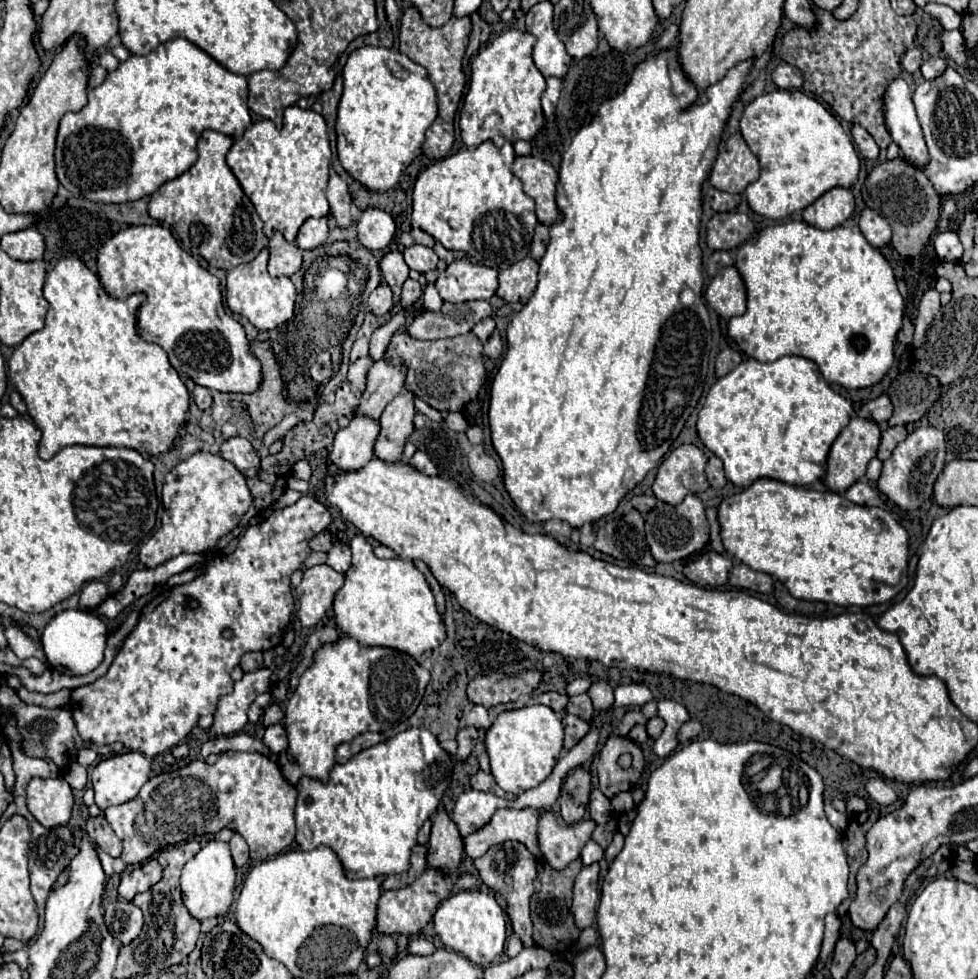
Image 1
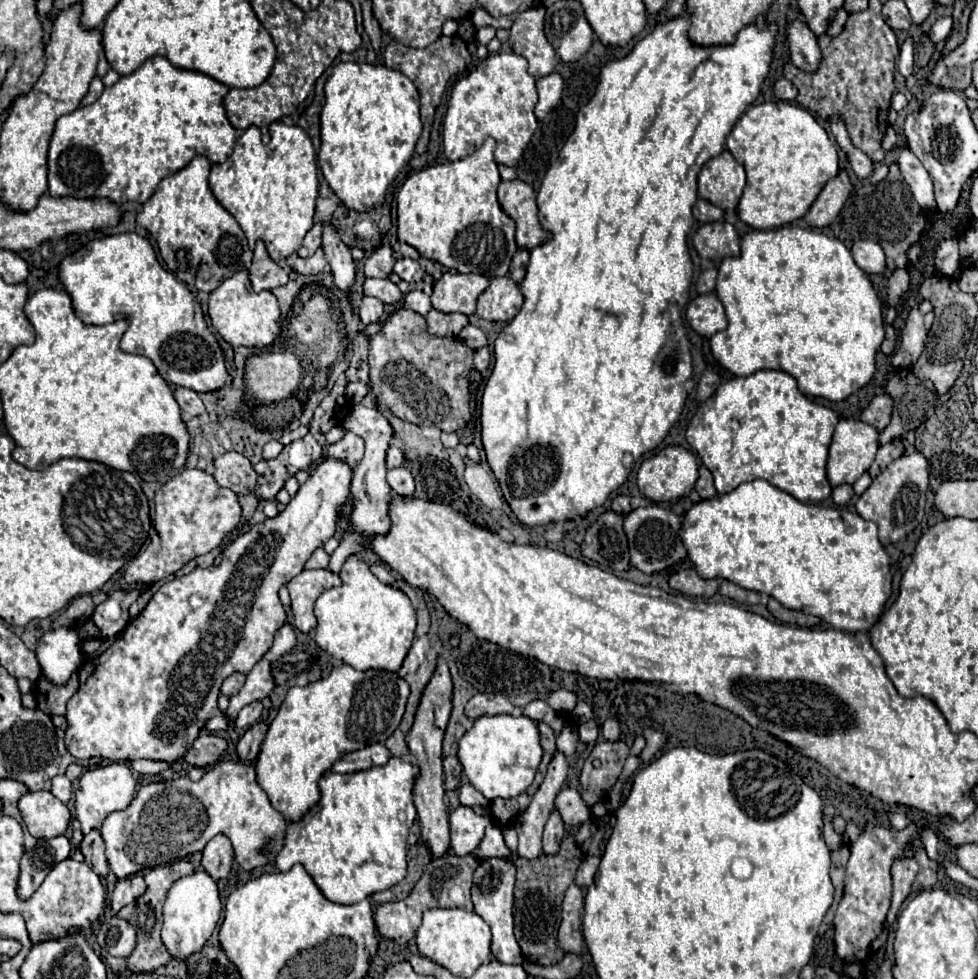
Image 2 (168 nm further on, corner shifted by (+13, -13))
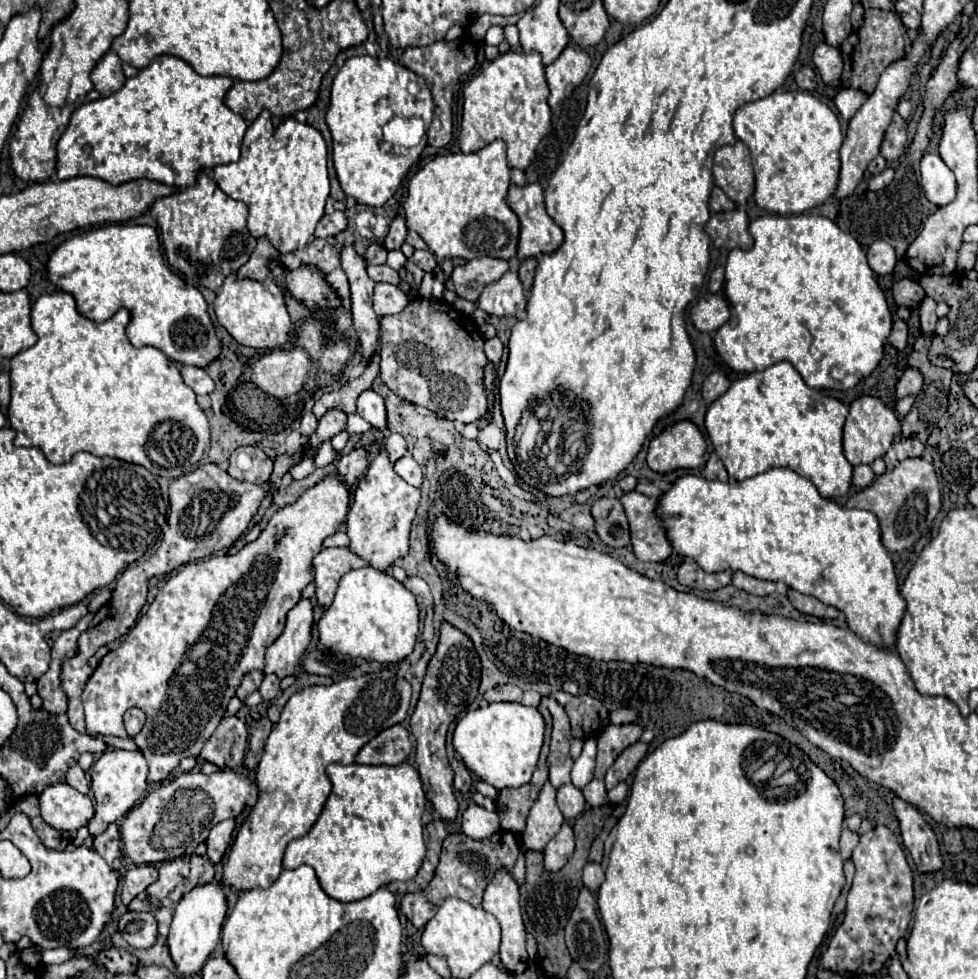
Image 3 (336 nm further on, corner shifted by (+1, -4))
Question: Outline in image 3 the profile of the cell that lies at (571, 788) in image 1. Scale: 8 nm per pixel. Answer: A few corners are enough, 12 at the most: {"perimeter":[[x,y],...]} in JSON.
{"perimeter":[[562,825],[544,849],[544,869],[560,871],[574,853],[574,833]]}

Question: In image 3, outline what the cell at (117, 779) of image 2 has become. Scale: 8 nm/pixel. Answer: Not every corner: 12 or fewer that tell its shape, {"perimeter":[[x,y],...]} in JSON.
{"perimeter":[[108,749],[92,765],[92,837],[144,795],[140,751]]}

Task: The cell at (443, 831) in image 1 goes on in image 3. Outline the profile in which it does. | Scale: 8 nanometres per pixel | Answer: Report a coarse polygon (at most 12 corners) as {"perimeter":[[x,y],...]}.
{"perimeter":[[442,621],[410,719],[418,773],[458,813],[446,733],[480,685],[474,643]]}

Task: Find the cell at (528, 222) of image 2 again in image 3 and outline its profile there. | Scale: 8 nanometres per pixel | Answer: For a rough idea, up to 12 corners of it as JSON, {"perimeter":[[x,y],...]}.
{"perimeter":[[538,183],[512,185],[520,221],[518,261],[554,253],[564,233],[544,209]]}

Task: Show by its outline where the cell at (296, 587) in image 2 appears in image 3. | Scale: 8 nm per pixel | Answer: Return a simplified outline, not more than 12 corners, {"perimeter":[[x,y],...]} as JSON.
{"perimeter":[[348,547],[314,557],[316,599],[328,607],[346,571],[368,567]]}

